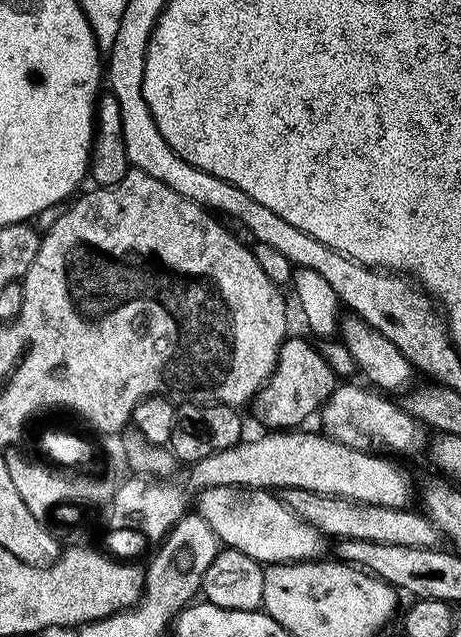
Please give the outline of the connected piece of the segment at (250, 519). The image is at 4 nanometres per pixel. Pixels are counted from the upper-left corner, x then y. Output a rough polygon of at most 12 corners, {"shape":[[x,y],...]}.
{"shape":[[202,488],[196,506],[225,547],[263,566],[317,560],[327,541],[277,495],[266,524],[247,489]]}

